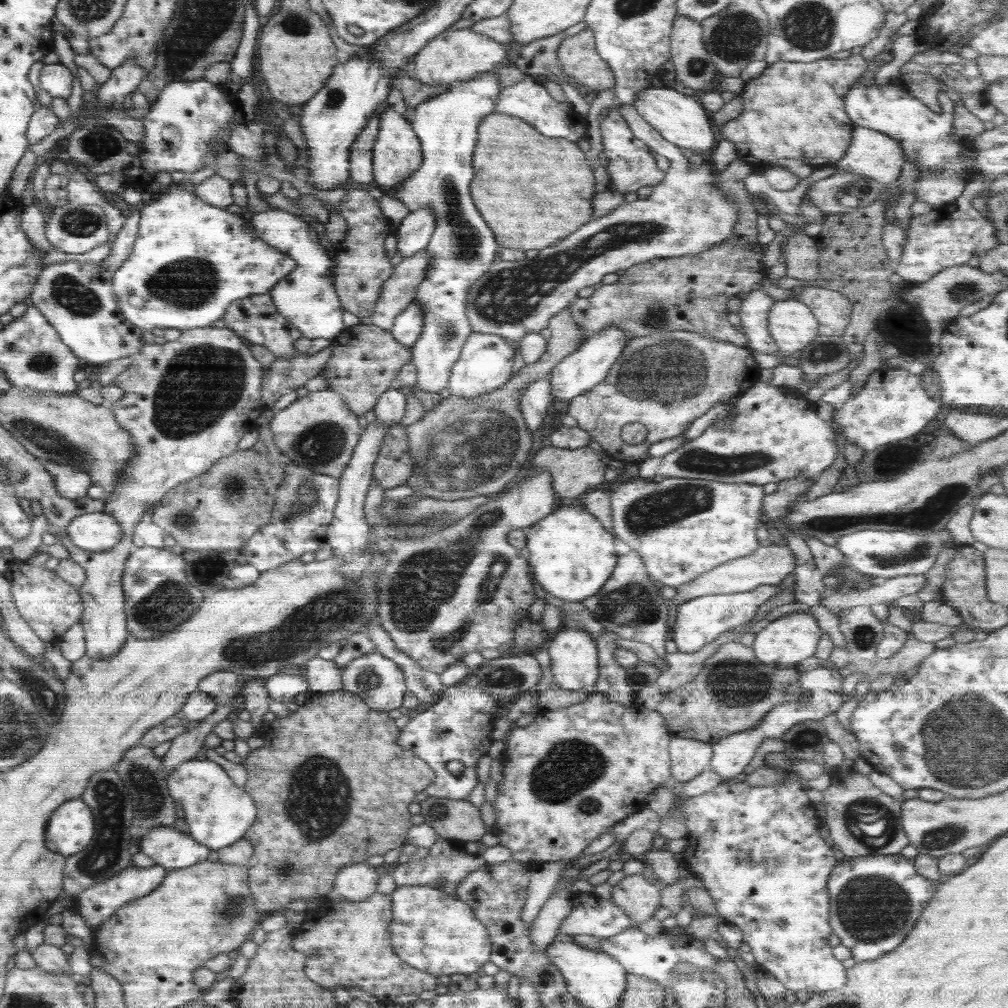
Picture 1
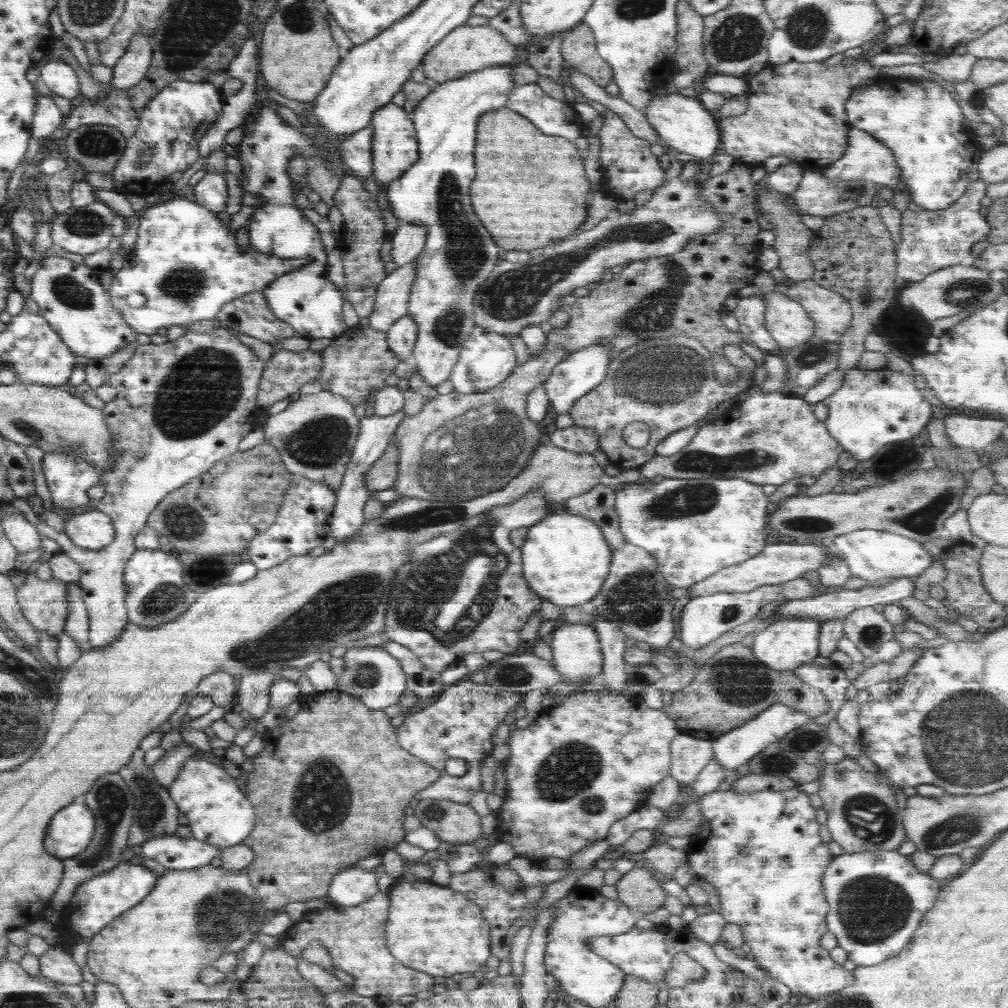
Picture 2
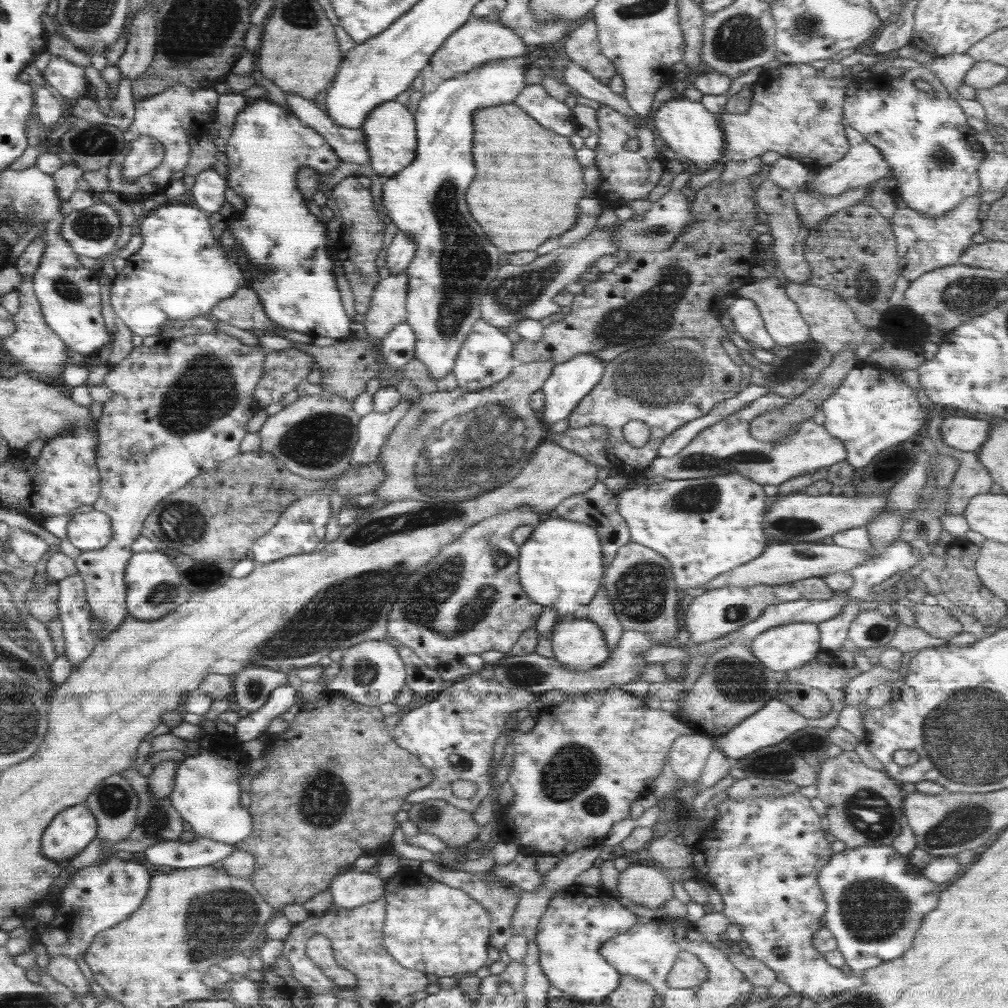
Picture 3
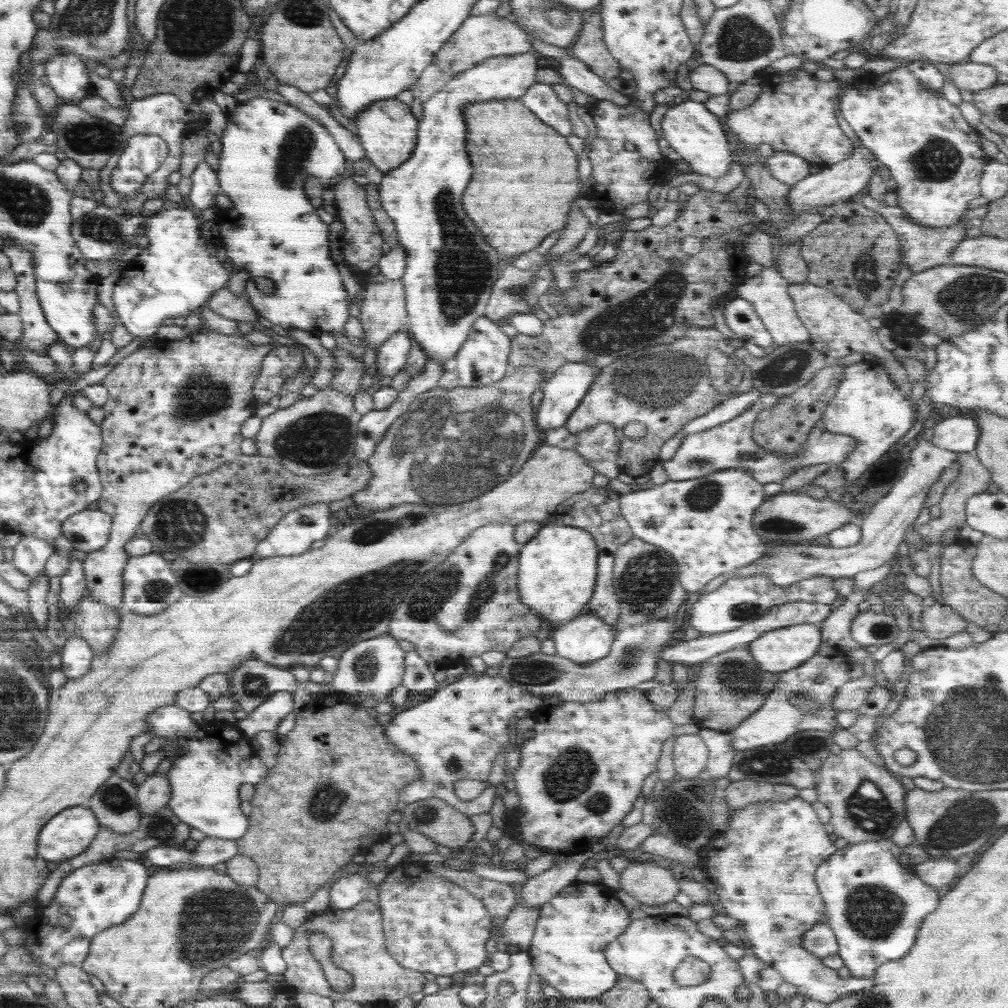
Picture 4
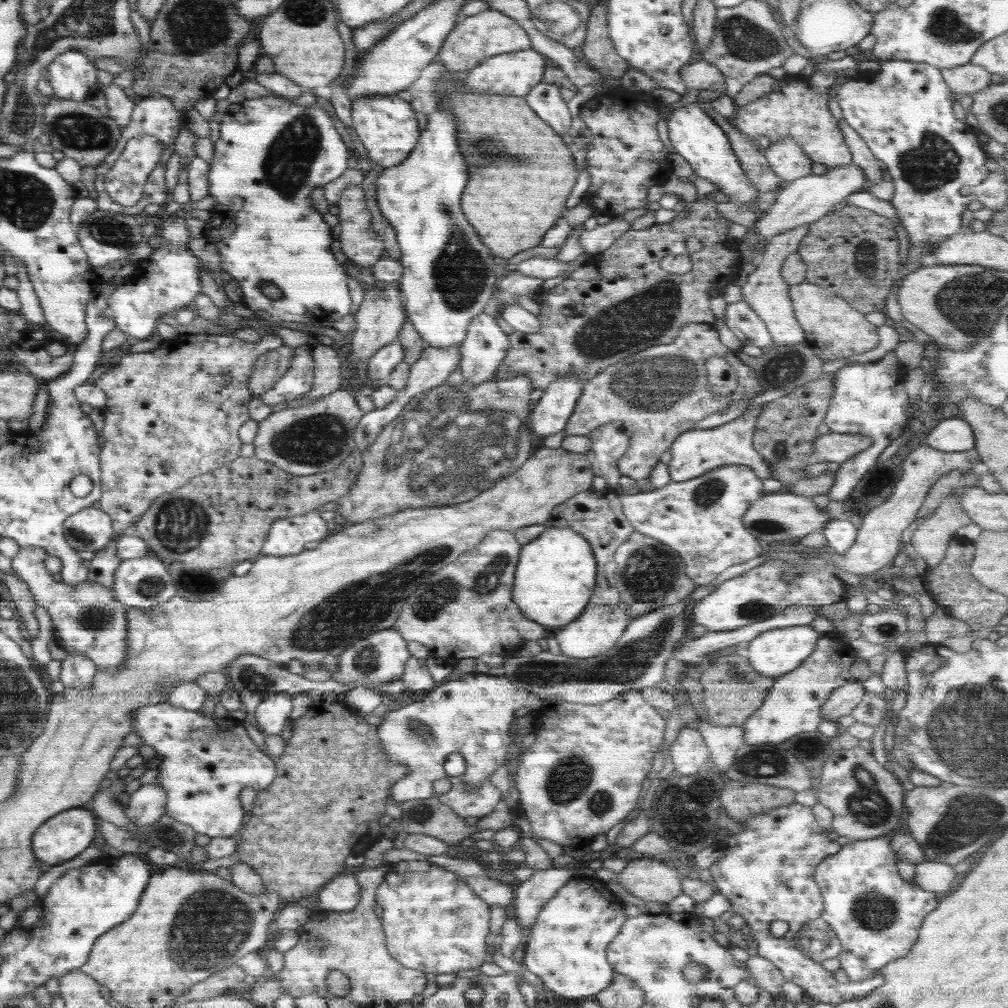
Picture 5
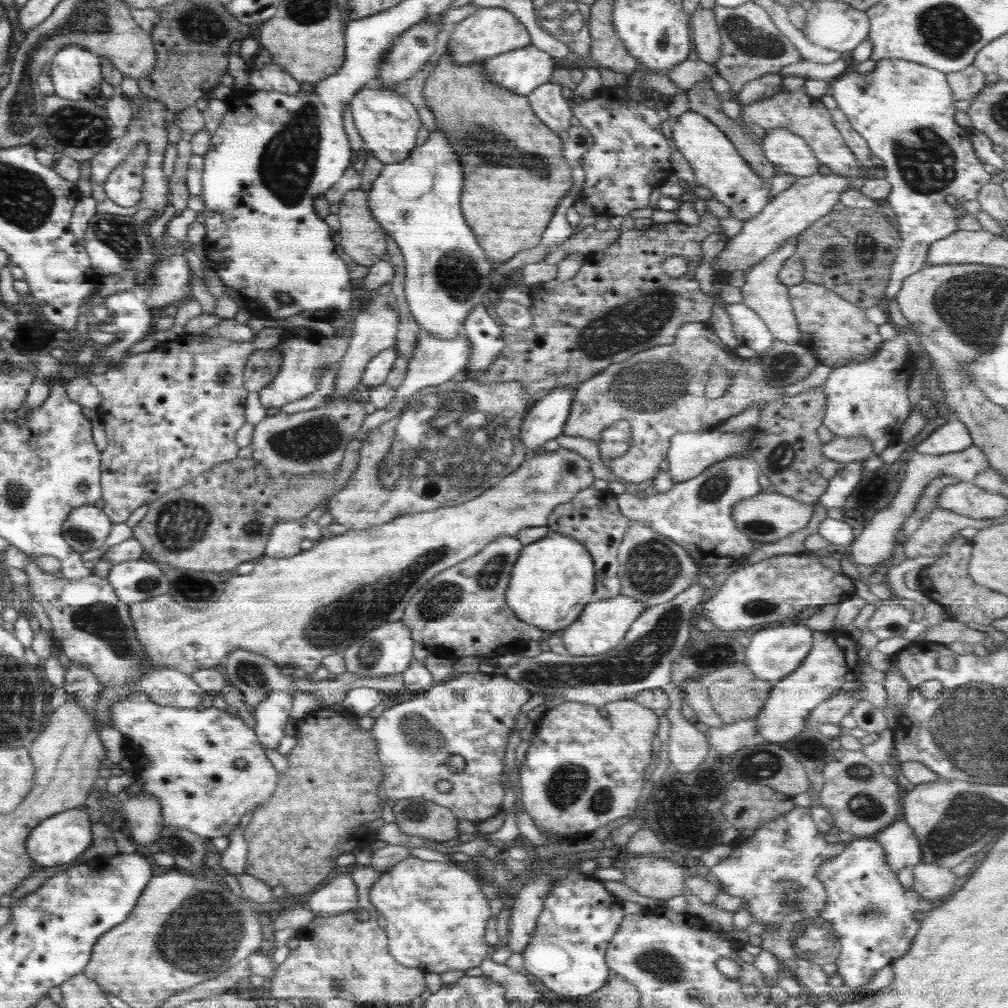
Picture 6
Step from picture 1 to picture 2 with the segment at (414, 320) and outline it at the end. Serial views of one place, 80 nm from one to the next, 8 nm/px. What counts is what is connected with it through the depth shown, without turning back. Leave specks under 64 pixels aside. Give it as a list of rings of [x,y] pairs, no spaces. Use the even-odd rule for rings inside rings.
[[[407,314],[396,322],[385,332],[387,343],[391,351],[401,360],[401,362],[411,362],[411,354],[417,337],[417,324],[413,318]]]

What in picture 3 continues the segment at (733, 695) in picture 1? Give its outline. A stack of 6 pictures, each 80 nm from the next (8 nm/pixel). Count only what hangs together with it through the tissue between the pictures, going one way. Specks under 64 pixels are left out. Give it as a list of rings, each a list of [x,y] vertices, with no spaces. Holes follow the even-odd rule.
[[[743,643],[730,644],[710,655],[692,689],[673,698],[678,705],[678,722],[708,737],[728,733],[740,722],[762,710],[773,698],[788,701],[795,712],[809,720],[820,719],[832,711],[832,703],[821,689],[788,680],[785,671],[766,668]]]

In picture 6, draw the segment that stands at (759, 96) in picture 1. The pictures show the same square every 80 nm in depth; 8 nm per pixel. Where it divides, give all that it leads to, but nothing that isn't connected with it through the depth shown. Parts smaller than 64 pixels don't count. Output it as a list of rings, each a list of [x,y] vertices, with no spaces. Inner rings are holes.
[[[783,89],[776,95],[742,107],[739,121],[745,128],[748,129],[750,124],[754,123],[762,127],[766,133],[768,130],[788,130],[804,138],[804,142],[813,150],[814,158],[830,168],[833,173],[854,179],[865,177],[863,168],[856,162],[850,147],[844,143],[840,132],[834,127],[832,116],[828,108],[820,102],[820,98],[808,96],[804,89],[798,92],[788,92]]]

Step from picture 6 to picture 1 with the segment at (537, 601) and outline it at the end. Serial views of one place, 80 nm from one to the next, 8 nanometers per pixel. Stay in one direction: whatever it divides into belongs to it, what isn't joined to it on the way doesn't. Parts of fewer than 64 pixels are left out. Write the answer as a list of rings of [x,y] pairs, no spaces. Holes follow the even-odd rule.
[[[559,504],[548,516],[541,518],[536,524],[523,527],[527,543],[524,548],[528,561],[528,571],[548,595],[567,602],[582,602],[596,595],[600,588],[611,578],[618,560],[614,549],[614,534],[608,532],[600,521],[580,505],[568,506]]]

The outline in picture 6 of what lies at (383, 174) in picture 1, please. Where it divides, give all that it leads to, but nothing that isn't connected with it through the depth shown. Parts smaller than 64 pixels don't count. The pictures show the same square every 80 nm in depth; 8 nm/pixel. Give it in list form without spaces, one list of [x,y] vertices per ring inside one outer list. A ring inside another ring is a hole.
[[[363,89],[353,96],[349,108],[371,159],[390,166],[408,158],[416,146],[421,120],[416,108],[404,95],[386,89]]]

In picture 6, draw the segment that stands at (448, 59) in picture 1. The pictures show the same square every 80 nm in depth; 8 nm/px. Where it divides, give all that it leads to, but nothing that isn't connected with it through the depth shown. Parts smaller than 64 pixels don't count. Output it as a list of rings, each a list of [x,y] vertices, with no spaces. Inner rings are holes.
[[[480,7],[473,15],[458,22],[447,42],[447,51],[457,65],[485,61],[506,51],[524,48],[531,44],[526,27],[509,10]]]

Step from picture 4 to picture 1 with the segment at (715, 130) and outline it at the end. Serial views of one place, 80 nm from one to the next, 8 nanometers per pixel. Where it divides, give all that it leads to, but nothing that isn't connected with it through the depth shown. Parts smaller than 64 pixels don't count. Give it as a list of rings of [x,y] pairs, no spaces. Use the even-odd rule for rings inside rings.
[[[651,85],[636,97],[632,106],[660,136],[680,148],[690,148],[694,154],[701,154],[707,153],[715,146],[709,112],[705,111],[698,100],[680,94],[672,86],[655,87]]]

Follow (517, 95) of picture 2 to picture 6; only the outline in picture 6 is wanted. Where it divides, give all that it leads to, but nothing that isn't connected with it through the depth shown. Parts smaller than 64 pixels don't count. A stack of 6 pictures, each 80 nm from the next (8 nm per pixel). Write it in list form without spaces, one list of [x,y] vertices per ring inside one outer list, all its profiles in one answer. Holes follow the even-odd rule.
[[[548,81],[526,96],[535,116],[556,134],[568,131],[573,118],[570,102],[562,96],[562,87]]]

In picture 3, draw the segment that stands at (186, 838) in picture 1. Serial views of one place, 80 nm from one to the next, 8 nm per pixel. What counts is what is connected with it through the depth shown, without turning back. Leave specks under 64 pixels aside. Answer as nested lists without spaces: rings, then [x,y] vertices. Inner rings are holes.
[[[197,836],[193,841],[184,843],[179,840],[162,840],[150,846],[144,851],[144,856],[154,866],[172,866],[178,869],[198,869],[202,866],[210,866],[214,863],[228,859],[232,855],[235,845],[225,842],[218,842],[209,838]]]

